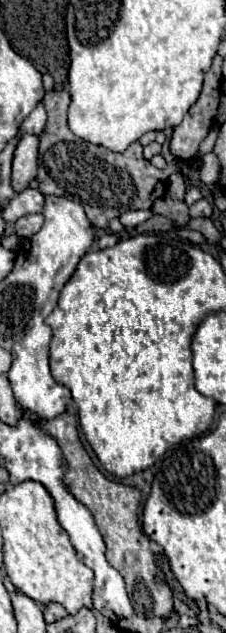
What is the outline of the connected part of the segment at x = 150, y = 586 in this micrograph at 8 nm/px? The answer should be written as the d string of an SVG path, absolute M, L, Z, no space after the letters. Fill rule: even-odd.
M65 411L49 421L37 419L35 415L27 415L27 419L33 421L37 427L41 427L43 431L47 431L61 447L65 463L67 463L63 483L77 497L77 501L81 501L91 511L103 539L105 539L105 545L107 545L107 561L125 579L127 593L129 593L129 599L133 601L135 611L139 615L163 615L163 617L169 615L173 609L173 593L167 585L159 585L155 555L149 549L149 537L139 527L137 509L139 509L141 491L137 487L115 483L115 481L107 479L95 467L95 463L91 461L91 457L85 451L85 447L81 445L81 439L77 435L77 419L73 413Z

